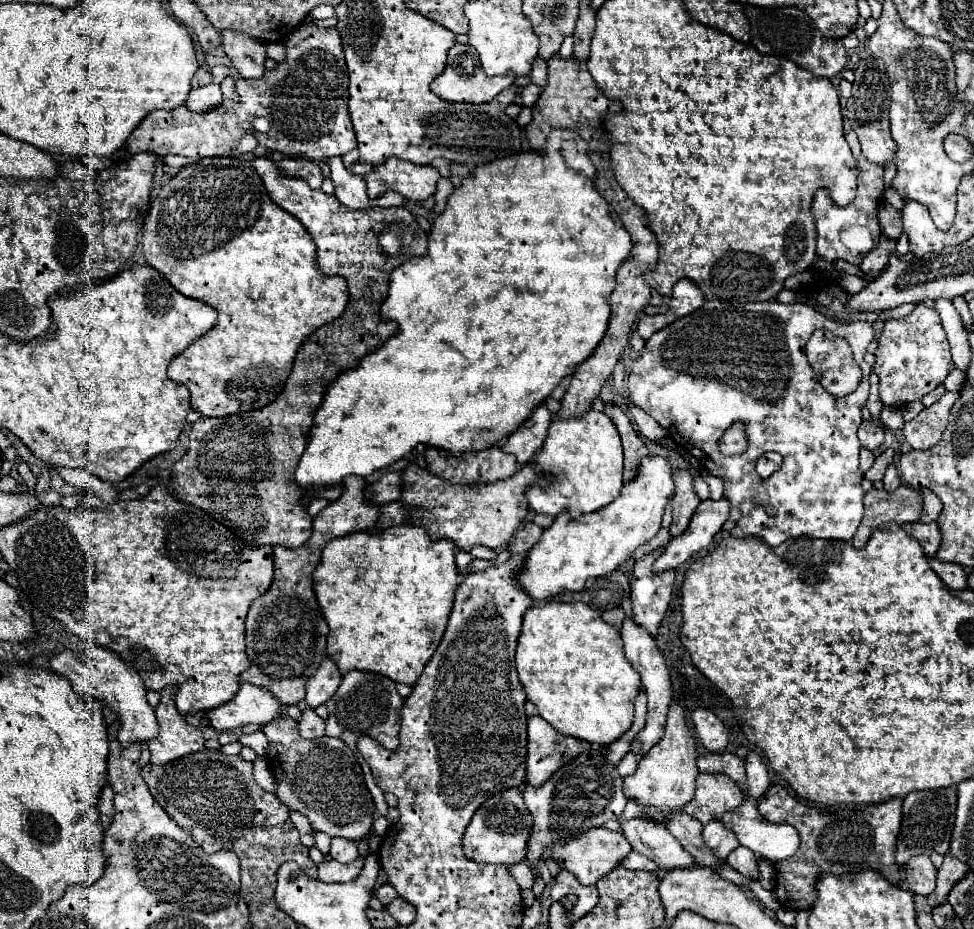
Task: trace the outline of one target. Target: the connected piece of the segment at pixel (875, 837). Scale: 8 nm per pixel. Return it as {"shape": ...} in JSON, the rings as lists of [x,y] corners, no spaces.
{"shape":[[[772,785],[768,793],[758,801],[758,811],[772,823],[788,823],[800,835],[798,851],[780,863],[776,863],[776,897],[784,907],[808,909],[816,903],[814,883],[818,875],[852,873],[852,871],[878,871],[892,885],[900,881],[900,865],[896,863],[896,839],[902,823],[902,799],[890,799],[880,805],[846,807],[838,811],[826,811],[806,805],[794,799],[782,785]]]}

